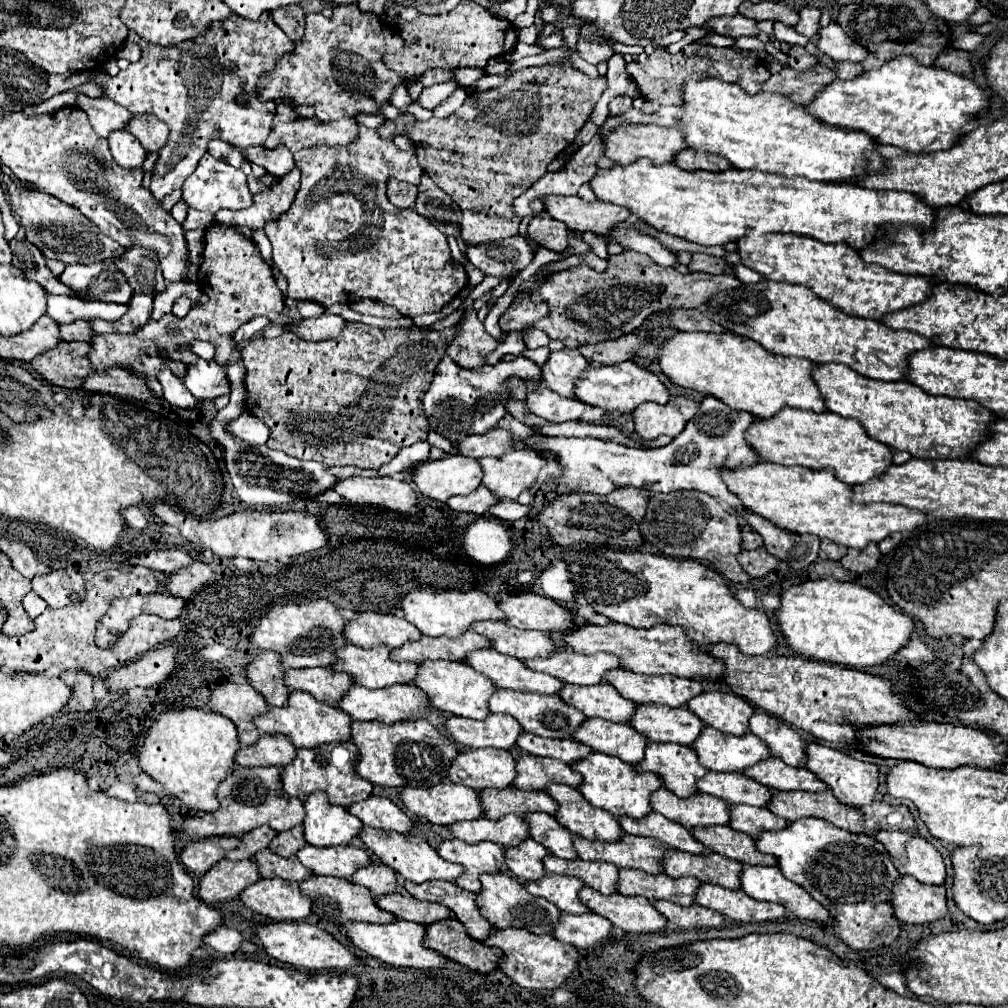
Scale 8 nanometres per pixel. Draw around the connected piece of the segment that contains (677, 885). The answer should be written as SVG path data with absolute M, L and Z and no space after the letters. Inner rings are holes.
M618 870L616 890L624 896L644 896L648 900L668 900L680 906L690 906L700 882L696 878L670 878L664 874L646 874L640 870Z

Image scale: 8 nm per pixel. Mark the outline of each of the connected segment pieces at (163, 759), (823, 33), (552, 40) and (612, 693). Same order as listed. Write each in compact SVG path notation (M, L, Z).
M184 708L160 714L154 720L138 752L138 762L142 772L160 782L170 796L178 798L188 808L214 812L218 808L214 794L216 786L224 780L224 776L228 776L228 772L232 772L236 750L236 726L226 716Z
M830 22L826 28L820 28L818 32L818 50L828 54L832 60L836 62L862 62L868 52L864 52L864 48L860 48L860 44L852 44L852 40L848 40L848 36L844 36L842 28L836 22Z
M554 32L554 34L550 34L548 38L536 40L536 44L538 44L540 48L548 50L548 48L562 48L562 46L564 46L564 40L562 40L562 36L560 36L558 32Z
M564 684L558 696L578 708L586 718L604 718L610 722L628 722L636 704L624 700L610 684L594 684L594 686L574 686Z

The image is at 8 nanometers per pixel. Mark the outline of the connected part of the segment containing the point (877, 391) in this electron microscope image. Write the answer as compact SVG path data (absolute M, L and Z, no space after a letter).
M814 364L812 380L830 412L858 420L872 440L892 450L904 450L914 458L968 458L968 452L984 440L988 424L996 420L972 400L928 396L906 380L868 380L844 364Z

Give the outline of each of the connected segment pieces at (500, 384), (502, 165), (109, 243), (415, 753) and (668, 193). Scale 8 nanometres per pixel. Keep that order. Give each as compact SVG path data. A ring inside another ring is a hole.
M442 356L440 364L436 366L434 382L430 390L424 394L424 410L430 420L430 428L442 434L444 438L452 438L456 434L484 434L486 430L494 428L496 422L506 414L508 402L508 378L516 374L522 380L538 378L540 366L536 366L528 358L516 358L514 362L498 362L496 366L478 366L472 370L460 368L450 356Z
M568 58L560 60L554 65L532 66L518 70L506 78L504 84L486 92L470 92L466 102L448 118L436 120L430 118L418 121L410 113L402 113L396 120L386 120L377 128L380 136L386 140L394 138L396 134L406 134L416 146L416 157L422 170L460 206L462 222L460 222L460 236L466 244L480 244L488 240L504 240L508 236L518 234L516 216L512 216L512 200L520 196L526 188L530 188L536 180L546 174L546 166L576 138L584 122L590 118L594 104L606 90L606 78L600 76L596 80L588 78L586 74L574 68ZM544 72L550 73L546 81ZM472 146L472 168L464 168L461 164L462 155L458 150L466 150Z
M6 180L6 190L10 194L12 212L18 214L18 222L24 228L24 238L32 242L46 258L56 258L64 264L92 264L116 258L120 252L124 252L124 248L108 236L86 230L86 218L74 206L68 206L58 198L32 188L18 188L18 184L10 180Z
M412 718L400 720L394 724L380 722L352 722L352 744L358 748L358 776L380 786L432 786L438 782L448 782L446 770L448 764L456 758L456 744L440 734L428 720Z
M640 158L628 166L614 164L610 170L598 168L588 184L598 200L624 206L656 230L702 246L728 244L744 228L754 228L758 232L808 236L826 244L846 242L862 250L874 240L876 226L912 224L920 230L932 230L936 212L908 192L866 190L848 182L828 184L736 168L724 172L688 172L676 164L654 166L648 158Z

